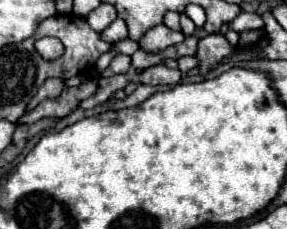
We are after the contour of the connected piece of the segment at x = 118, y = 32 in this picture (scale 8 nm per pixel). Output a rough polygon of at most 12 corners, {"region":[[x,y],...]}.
{"region":[[117,18],[101,38],[111,44],[127,38],[127,26]]}

